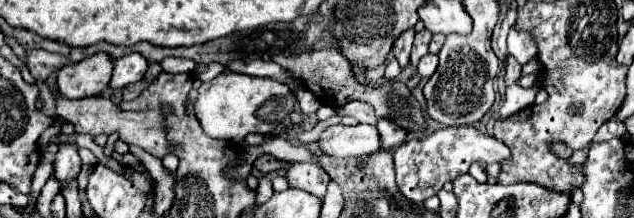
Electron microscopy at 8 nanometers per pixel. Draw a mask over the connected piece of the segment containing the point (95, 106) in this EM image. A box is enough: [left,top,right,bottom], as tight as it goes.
[55,94,169,158]

